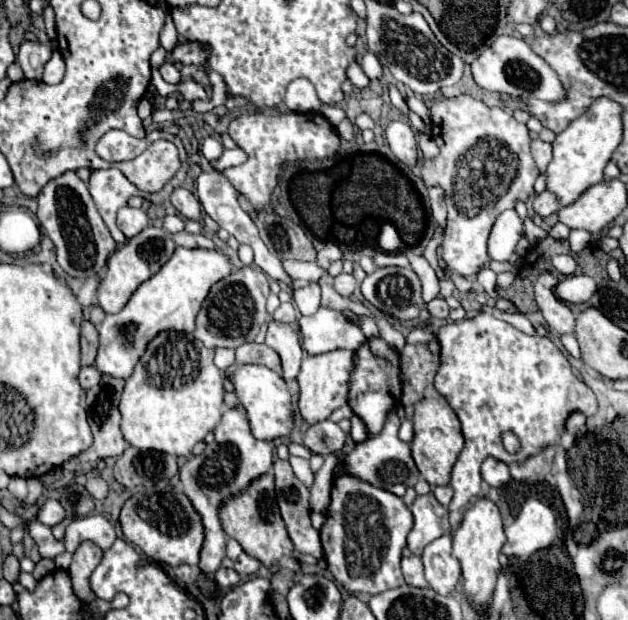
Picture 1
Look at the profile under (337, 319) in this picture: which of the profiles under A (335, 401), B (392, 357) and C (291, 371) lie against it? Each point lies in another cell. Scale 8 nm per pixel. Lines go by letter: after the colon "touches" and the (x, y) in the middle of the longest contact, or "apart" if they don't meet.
A: touches (330, 351)
B: touches (360, 344)
C: touches (299, 340)

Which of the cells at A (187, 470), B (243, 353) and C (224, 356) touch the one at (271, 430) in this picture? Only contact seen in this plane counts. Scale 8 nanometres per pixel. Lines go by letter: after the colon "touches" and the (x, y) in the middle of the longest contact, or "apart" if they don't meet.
A: touches (250, 426)
B: touches (260, 364)
C: touches (228, 365)

